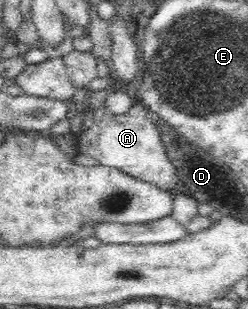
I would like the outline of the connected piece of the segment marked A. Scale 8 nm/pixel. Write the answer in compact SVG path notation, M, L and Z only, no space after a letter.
M140 104L132 105L129 111L121 115L114 115L105 107L99 107L93 109L92 125L79 133L77 152L94 158L100 166L117 168L128 176L170 191L178 184L178 173L165 151L163 134Z

